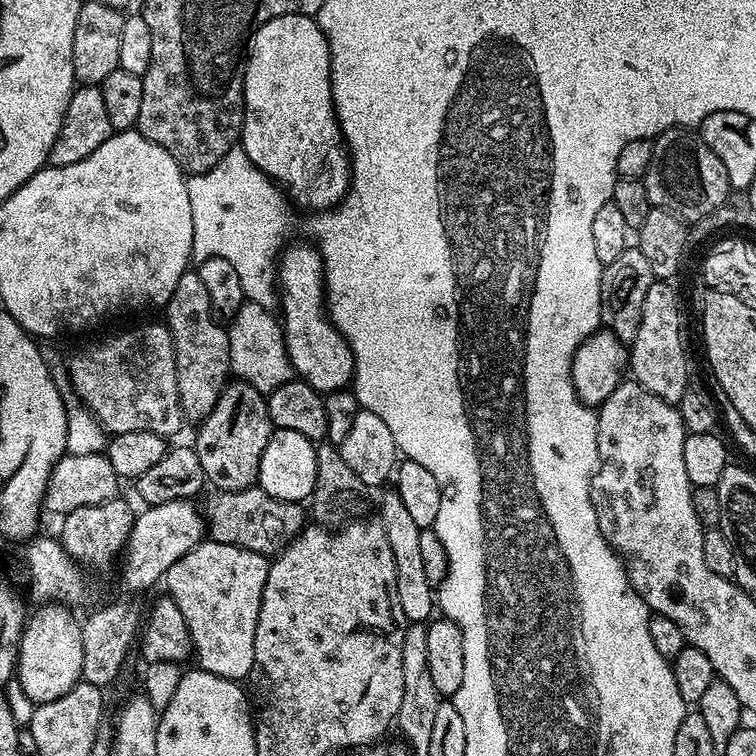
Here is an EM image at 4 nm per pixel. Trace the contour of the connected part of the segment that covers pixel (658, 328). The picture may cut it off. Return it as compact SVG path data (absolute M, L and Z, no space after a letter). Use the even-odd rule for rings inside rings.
M653 282L650 290L646 290L646 302L642 302L642 322L638 326L638 334L630 341L630 376L635 383L650 390L650 394L668 404L679 405L682 394L688 389L690 377L688 356L684 353L684 340L680 337L680 300L672 286L668 282Z

